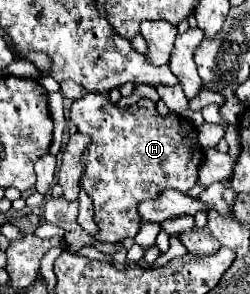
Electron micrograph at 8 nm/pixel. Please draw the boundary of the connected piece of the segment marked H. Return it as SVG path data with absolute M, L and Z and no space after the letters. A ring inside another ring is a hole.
M85 92L79 100L75 100L71 106L69 118L81 134L87 134L91 138L91 142L83 154L85 170L79 180L79 188L89 194L89 198L93 200L93 206L95 206L95 222L99 226L99 234L95 236L95 240L115 242L115 240L135 238L135 234L139 232L139 226L133 226L135 224L133 218L139 218L137 202L155 198L165 188L175 188L179 192L187 192L189 188L195 186L201 158L193 158L193 156L199 154L203 148L197 142L197 128L189 120L185 120L177 114L161 116L155 108L155 102L151 102L147 98L139 100L137 104L131 104L127 108L117 108L101 92Z

